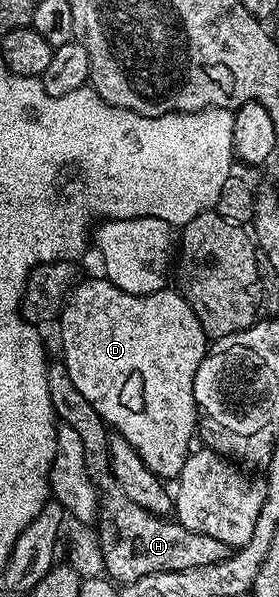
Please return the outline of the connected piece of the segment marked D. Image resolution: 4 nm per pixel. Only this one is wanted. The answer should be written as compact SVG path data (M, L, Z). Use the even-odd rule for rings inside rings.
M104 278L84 280L82 279L70 292L59 317L62 352L60 352L60 355L65 361L67 374L71 374L71 382L75 382L79 394L83 394L83 398L87 398L87 402L91 402L91 406L99 413L103 423L114 433L122 435L138 452L139 458L146 464L147 470L153 471L157 477L165 482L172 481L181 475L183 462L188 458L191 451L189 443L195 440L195 433L198 431L197 402L193 393L193 383L195 382L195 370L199 370L199 362L203 362L207 351L207 337L203 326L199 326L199 318L195 318L195 310L191 310L191 306L182 298L180 291L162 290L146 296L136 296L119 290L112 282Z

